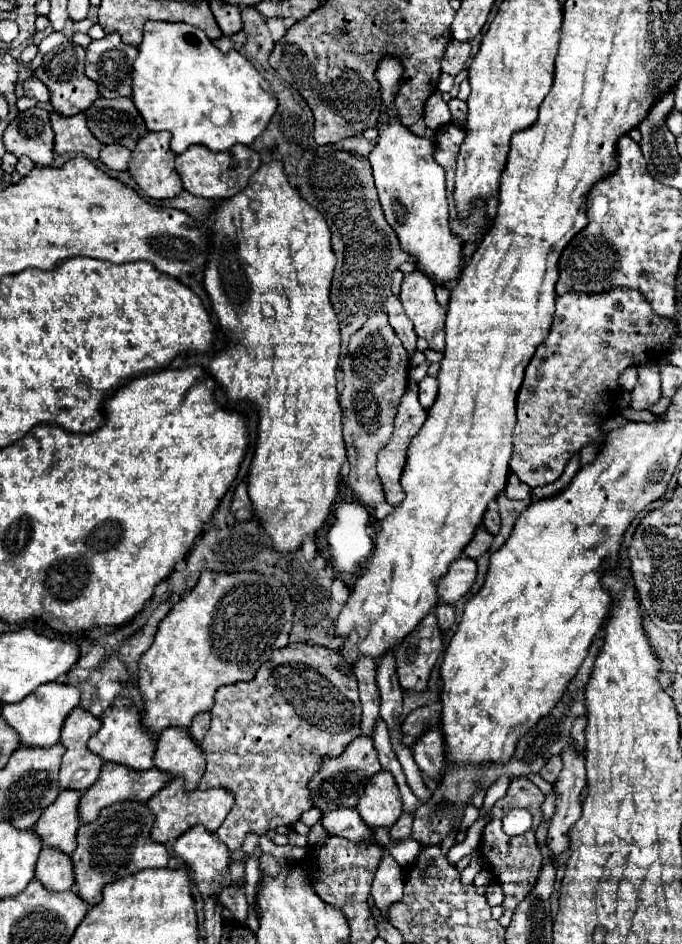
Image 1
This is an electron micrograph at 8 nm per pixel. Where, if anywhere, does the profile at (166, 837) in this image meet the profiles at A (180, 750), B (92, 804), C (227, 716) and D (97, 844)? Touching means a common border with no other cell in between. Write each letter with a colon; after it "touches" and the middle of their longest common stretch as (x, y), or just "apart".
A: touches (184, 784)
B: touches (159, 790)
C: touches (228, 792)
D: touches (152, 825)

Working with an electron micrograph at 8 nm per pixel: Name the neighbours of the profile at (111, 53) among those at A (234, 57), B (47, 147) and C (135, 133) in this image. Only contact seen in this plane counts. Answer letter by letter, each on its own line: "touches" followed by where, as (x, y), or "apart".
A: touches (131, 71)
B: apart
C: touches (114, 97)

